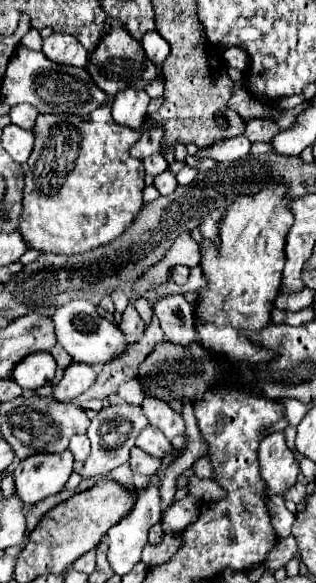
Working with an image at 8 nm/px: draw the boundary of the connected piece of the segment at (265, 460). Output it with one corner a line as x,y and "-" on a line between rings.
273,432
261,440
259,466
265,484
273,488
273,492
283,494
297,482
299,462
295,458
295,452
287,448
283,432

